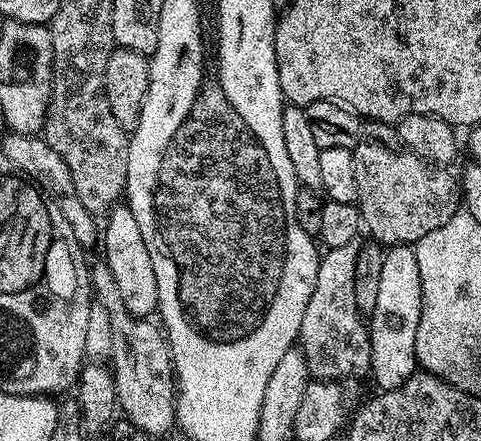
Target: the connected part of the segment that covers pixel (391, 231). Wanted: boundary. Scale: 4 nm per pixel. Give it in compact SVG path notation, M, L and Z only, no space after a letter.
M365 121L358 144L351 151L362 226L372 233L373 243L384 248L412 246L434 228L442 228L461 209L462 190L457 179L452 179L453 171L407 150L396 135L395 125Z

